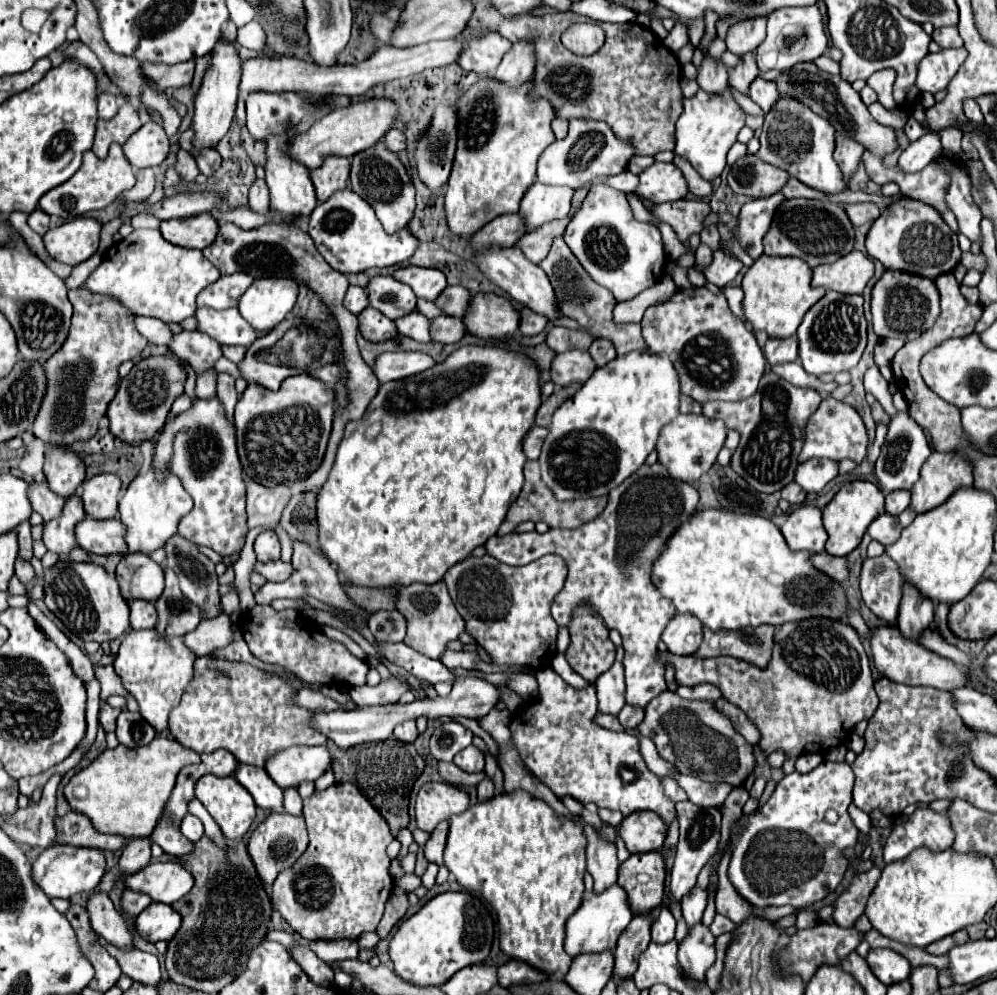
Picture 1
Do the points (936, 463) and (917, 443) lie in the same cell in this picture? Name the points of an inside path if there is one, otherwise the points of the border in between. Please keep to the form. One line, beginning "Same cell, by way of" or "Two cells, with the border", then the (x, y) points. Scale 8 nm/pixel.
Two cells, with the border (911, 490), (914, 483), (920, 478), (922, 465), (933, 451)

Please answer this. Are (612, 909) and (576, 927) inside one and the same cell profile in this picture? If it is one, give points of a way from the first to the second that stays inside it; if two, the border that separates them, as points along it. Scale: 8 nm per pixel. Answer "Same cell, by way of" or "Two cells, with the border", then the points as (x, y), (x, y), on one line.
Same cell, by way of (594, 922)

